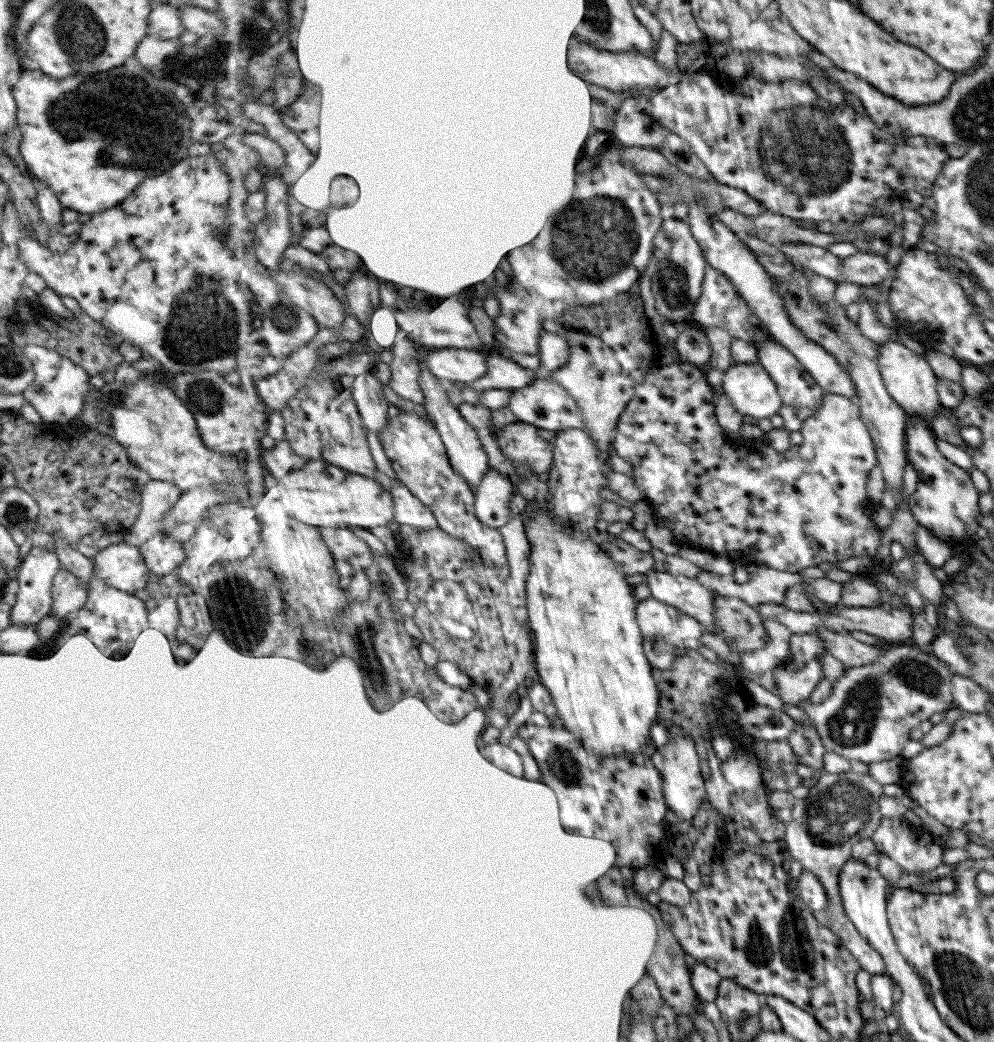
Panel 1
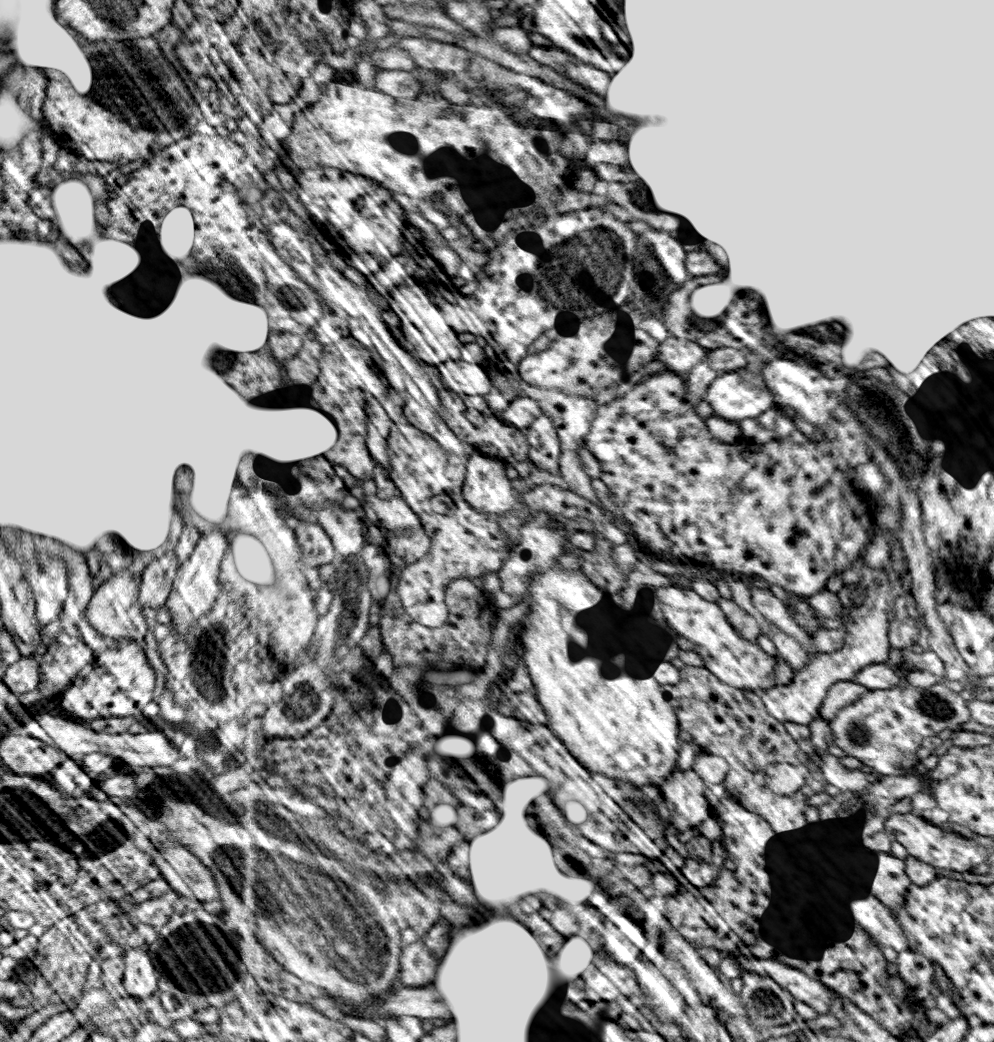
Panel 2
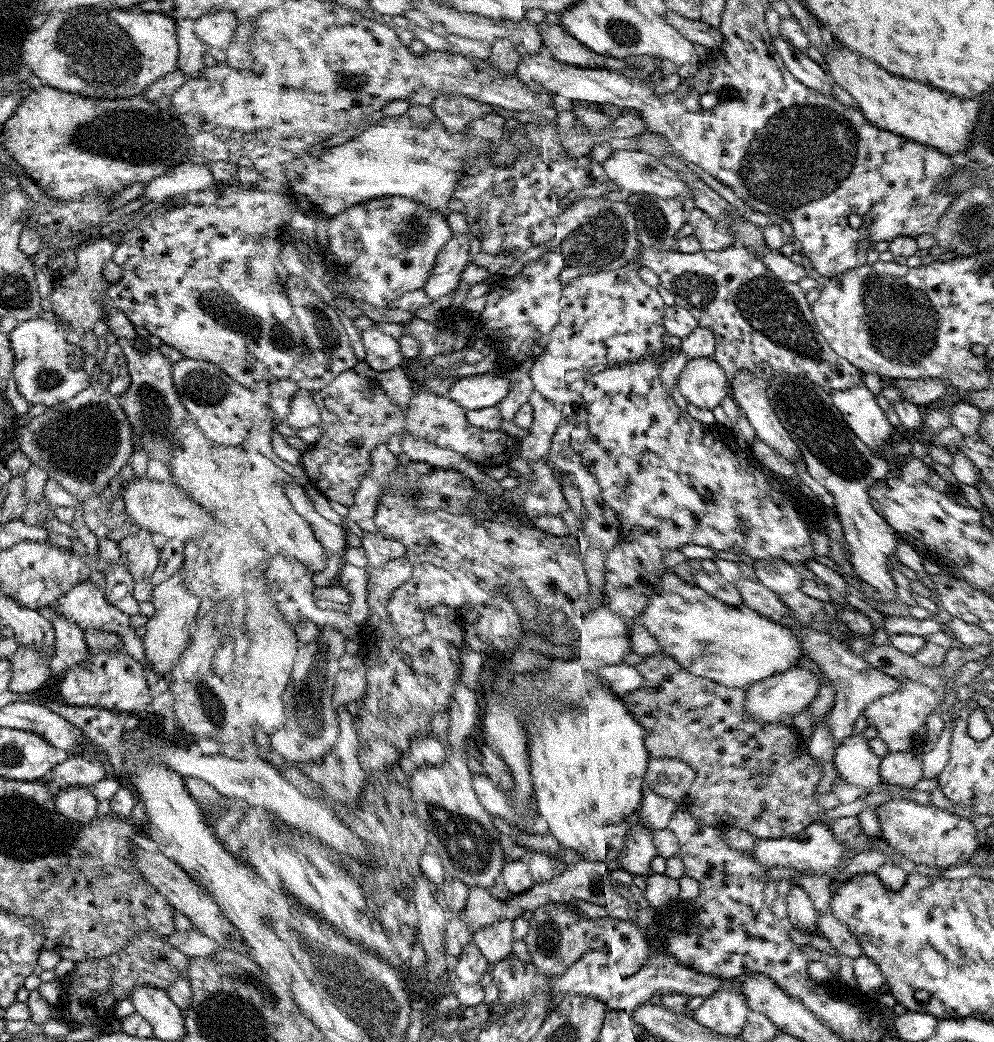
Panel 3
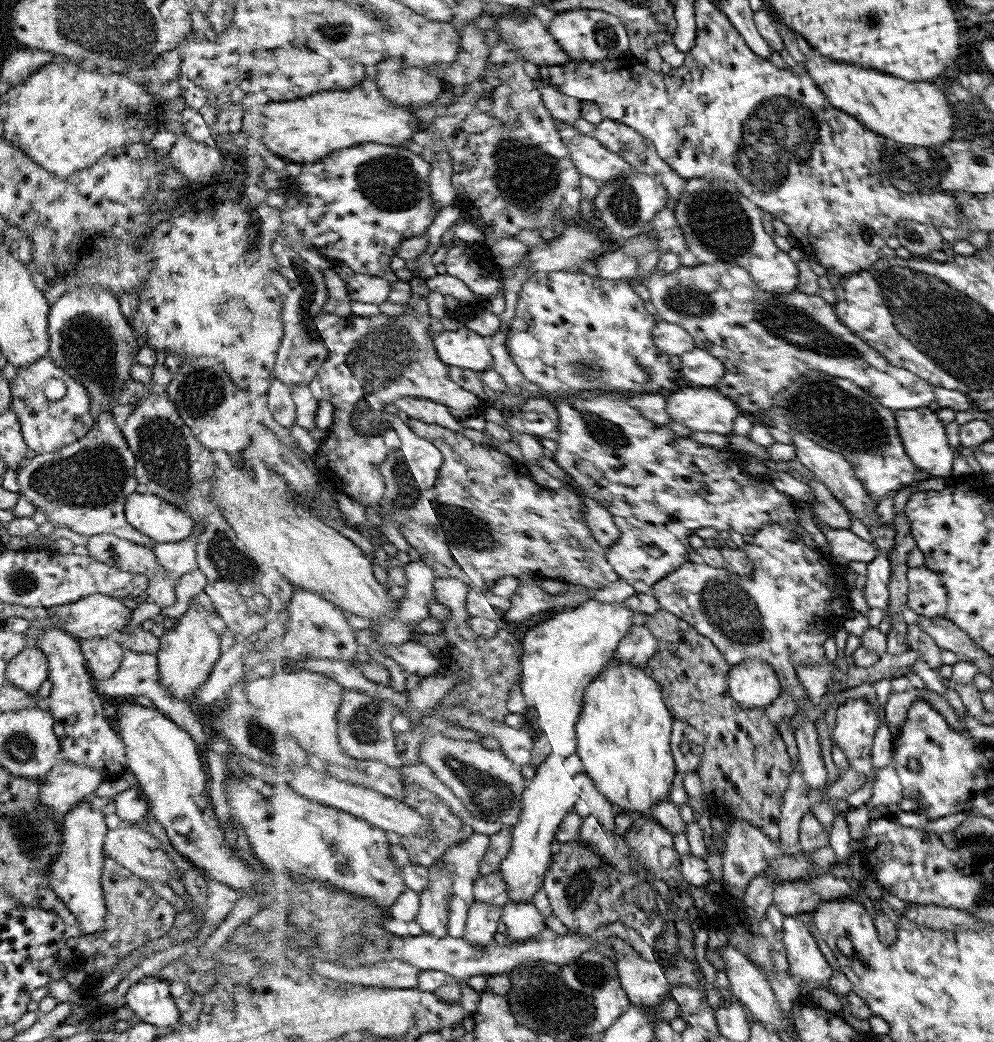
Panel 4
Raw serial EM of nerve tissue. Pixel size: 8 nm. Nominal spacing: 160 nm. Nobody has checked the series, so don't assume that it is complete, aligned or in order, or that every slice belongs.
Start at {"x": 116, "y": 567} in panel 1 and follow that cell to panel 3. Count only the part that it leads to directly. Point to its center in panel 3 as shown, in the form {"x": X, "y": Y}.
{"x": 89, "y": 609}

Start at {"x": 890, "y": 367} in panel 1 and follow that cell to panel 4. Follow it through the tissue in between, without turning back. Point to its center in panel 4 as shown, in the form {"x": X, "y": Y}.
{"x": 924, "y": 436}

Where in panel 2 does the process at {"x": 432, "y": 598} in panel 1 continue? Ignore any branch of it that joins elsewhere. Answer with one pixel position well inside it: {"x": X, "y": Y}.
{"x": 469, "y": 543}

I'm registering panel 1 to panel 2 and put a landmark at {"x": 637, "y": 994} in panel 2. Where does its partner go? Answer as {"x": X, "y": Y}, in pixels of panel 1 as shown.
{"x": 629, "y": 1010}

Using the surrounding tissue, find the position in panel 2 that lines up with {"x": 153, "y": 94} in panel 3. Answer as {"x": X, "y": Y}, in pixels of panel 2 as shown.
{"x": 154, "y": 42}

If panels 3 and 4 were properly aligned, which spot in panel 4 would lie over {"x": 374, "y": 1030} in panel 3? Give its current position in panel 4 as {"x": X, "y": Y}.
{"x": 370, "y": 959}

